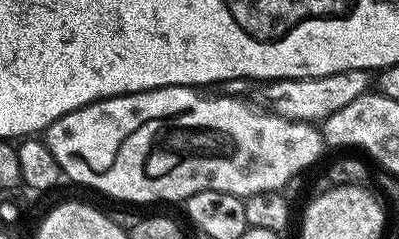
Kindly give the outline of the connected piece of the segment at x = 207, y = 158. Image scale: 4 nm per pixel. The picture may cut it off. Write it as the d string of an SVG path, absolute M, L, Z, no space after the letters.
M165 86L155 90L145 90L139 94L122 94L118 98L99 98L97 102L88 104L76 112L68 112L60 116L44 131L46 147L56 156L56 164L60 164L63 175L71 178L78 186L87 186L90 190L99 190L110 198L119 198L122 202L178 202L185 203L196 192L211 190L212 192L228 192L232 196L245 199L256 192L280 190L292 176L306 172L306 169L321 156L324 151L324 139L317 125L288 119L279 112L257 110L249 106L242 98L233 98L230 94L210 94L192 86Z

